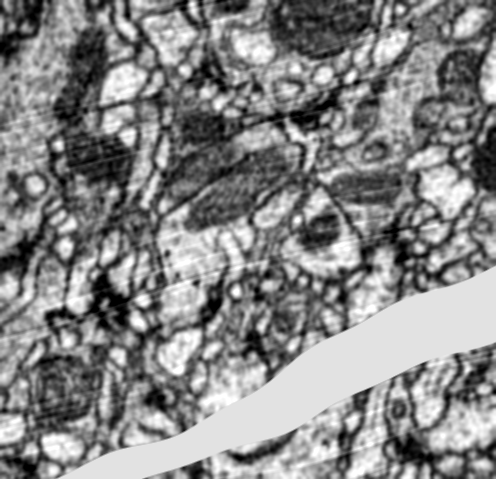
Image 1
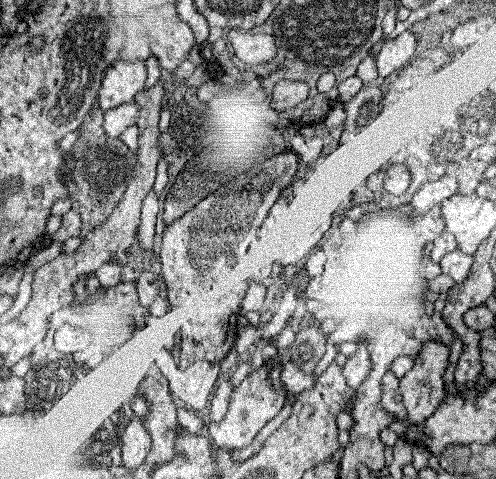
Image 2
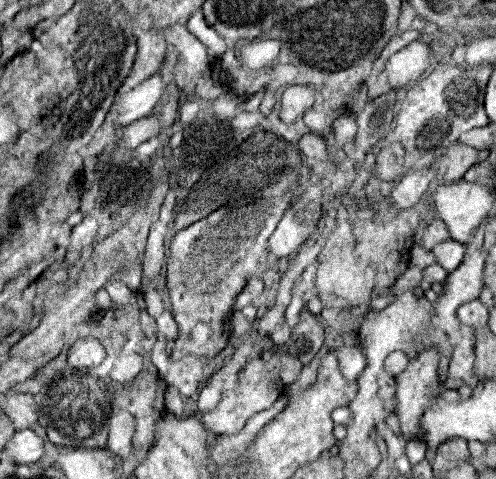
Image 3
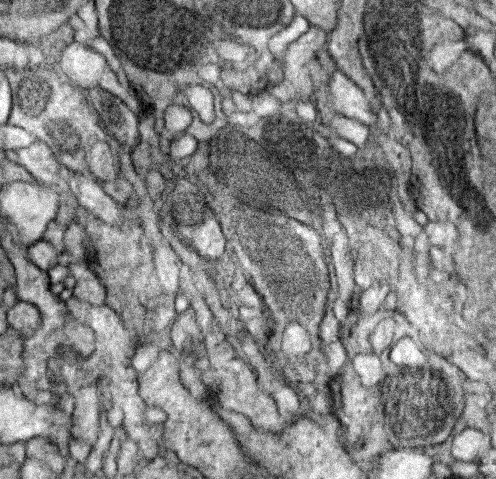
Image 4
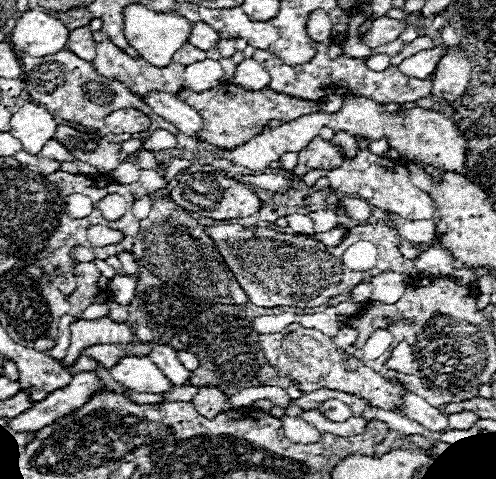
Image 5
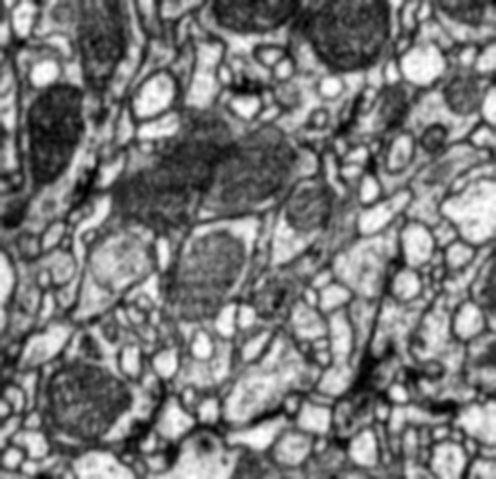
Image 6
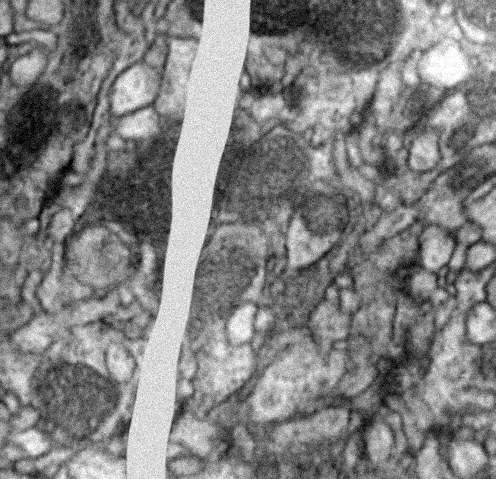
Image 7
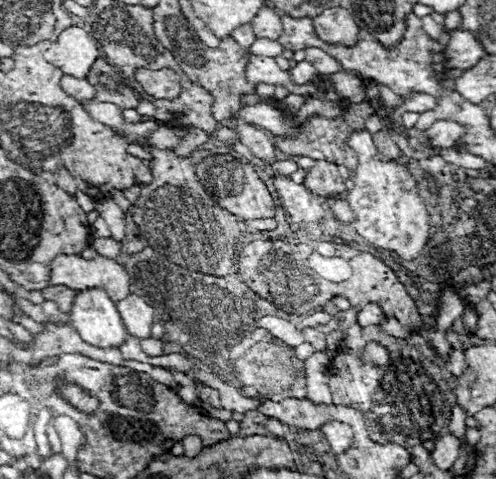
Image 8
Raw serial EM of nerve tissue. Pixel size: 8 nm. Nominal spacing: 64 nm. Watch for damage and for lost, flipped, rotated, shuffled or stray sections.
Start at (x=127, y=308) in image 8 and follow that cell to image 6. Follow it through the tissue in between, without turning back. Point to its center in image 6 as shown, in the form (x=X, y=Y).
(x=166, y=127)

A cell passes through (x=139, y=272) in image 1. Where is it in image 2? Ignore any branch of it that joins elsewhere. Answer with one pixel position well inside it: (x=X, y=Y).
(x=147, y=286)

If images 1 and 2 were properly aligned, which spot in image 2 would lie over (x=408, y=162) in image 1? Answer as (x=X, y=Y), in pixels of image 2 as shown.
(x=427, y=191)

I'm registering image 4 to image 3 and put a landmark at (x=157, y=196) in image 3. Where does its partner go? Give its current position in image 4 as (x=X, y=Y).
(x=338, y=196)

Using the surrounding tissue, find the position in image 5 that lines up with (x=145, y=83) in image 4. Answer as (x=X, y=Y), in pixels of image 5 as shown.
(x=69, y=187)

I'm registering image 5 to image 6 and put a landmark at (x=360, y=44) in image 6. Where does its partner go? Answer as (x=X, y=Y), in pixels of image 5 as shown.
(x=29, y=188)

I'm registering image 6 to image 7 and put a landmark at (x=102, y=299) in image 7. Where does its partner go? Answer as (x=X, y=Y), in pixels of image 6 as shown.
(x=119, y=301)

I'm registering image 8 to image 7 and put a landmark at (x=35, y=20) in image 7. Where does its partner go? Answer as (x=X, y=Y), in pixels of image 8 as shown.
(x=27, y=429)

